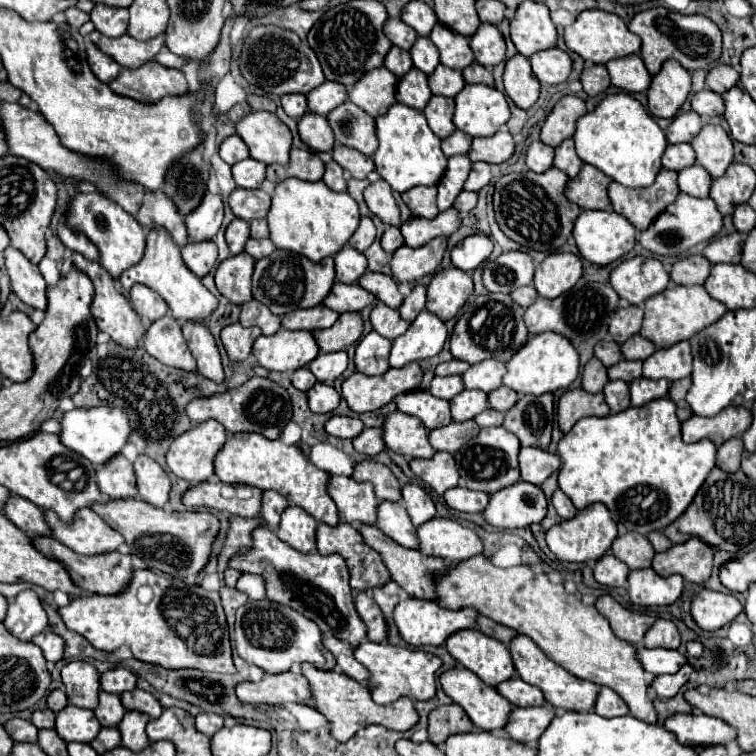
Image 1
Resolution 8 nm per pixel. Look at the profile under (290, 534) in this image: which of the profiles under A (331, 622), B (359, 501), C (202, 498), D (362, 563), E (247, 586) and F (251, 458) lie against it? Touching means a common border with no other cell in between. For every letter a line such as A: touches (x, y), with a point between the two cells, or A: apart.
A: touches (292, 546)
B: apart
C: apart
D: touches (315, 537)
E: apart
F: touches (306, 512)

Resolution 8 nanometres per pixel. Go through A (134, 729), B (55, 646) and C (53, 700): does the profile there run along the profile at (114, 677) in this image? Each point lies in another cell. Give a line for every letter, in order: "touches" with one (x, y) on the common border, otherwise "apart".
A: apart
B: apart
C: apart

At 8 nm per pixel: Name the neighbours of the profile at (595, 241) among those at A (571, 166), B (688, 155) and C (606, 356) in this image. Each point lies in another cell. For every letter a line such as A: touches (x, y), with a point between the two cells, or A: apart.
A: apart
B: apart
C: apart

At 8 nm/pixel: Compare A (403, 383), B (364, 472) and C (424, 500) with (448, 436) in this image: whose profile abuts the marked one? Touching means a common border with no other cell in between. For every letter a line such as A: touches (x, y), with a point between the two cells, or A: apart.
A: apart
B: apart
C: apart

